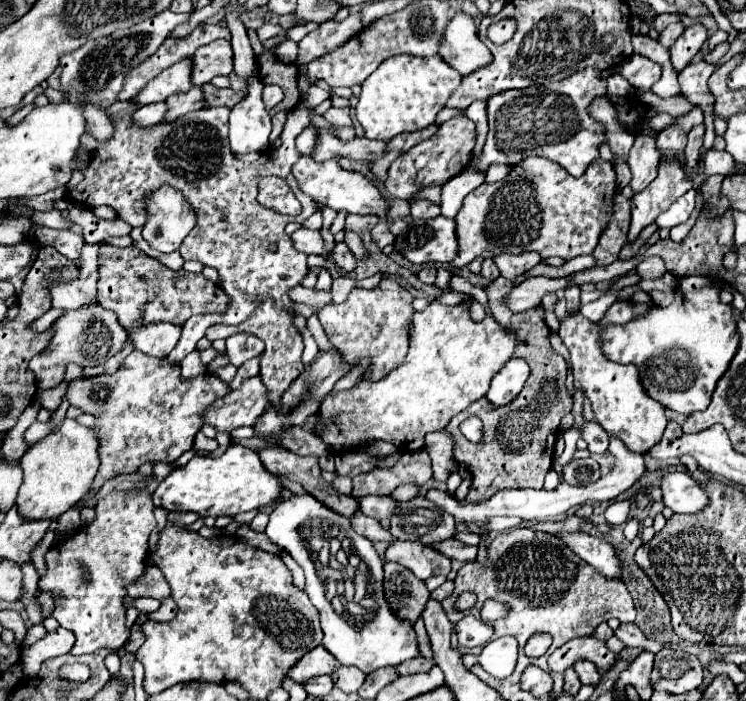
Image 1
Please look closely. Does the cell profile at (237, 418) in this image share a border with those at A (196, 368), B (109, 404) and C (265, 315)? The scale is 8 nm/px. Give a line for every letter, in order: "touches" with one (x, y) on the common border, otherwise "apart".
A: apart
B: touches (213, 402)
C: touches (266, 389)

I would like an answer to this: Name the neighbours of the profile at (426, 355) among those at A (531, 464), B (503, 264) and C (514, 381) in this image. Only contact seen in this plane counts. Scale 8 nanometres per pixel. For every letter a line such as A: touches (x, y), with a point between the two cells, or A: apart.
A: touches (510, 329)
B: apart
C: touches (496, 374)

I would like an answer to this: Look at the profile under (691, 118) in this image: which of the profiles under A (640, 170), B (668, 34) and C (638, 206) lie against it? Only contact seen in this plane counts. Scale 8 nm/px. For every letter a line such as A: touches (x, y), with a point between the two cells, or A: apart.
A: touches (657, 146)
B: apart
C: touches (674, 157)

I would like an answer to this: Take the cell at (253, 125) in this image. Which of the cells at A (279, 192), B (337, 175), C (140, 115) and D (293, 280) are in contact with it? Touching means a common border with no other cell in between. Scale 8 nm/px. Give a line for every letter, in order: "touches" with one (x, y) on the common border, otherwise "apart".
A: apart
B: apart
C: apart
D: touches (228, 134)

